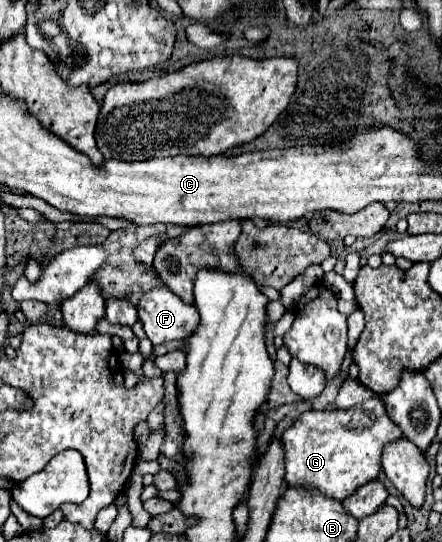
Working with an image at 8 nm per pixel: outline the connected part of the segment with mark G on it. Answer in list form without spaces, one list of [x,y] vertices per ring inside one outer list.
[[[374,396],[372,402],[366,402],[366,408],[364,408],[364,414],[372,418],[370,426],[358,428],[352,422],[352,416],[356,410],[362,410],[362,406],[348,408],[348,410],[332,408],[322,412],[310,410],[310,412],[304,412],[292,424],[292,428],[284,430],[282,444],[286,452],[286,476],[284,476],[286,484],[290,486],[312,484],[326,496],[344,500],[366,482],[372,482],[378,478],[378,472],[382,470],[380,458],[382,458],[384,446],[392,440],[398,440],[404,434],[400,432],[400,426],[396,426],[388,418],[384,404],[378,400],[378,396]]]

